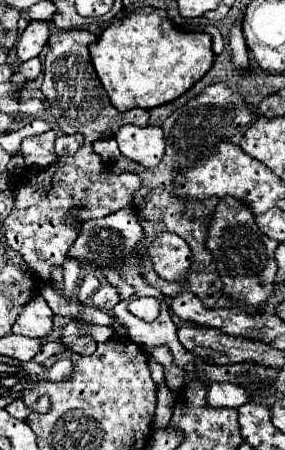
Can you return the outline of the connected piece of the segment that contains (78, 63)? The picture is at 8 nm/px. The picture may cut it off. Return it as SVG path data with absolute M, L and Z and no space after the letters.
M68 29L68 31L52 33L48 39L48 53L44 57L44 81L40 87L60 131L64 135L80 133L84 137L84 143L114 137L118 129L126 123L134 123L138 127L148 125L146 109L132 109L132 111L120 113L110 103L90 61L88 45L92 41L96 41L96 35L84 29Z

